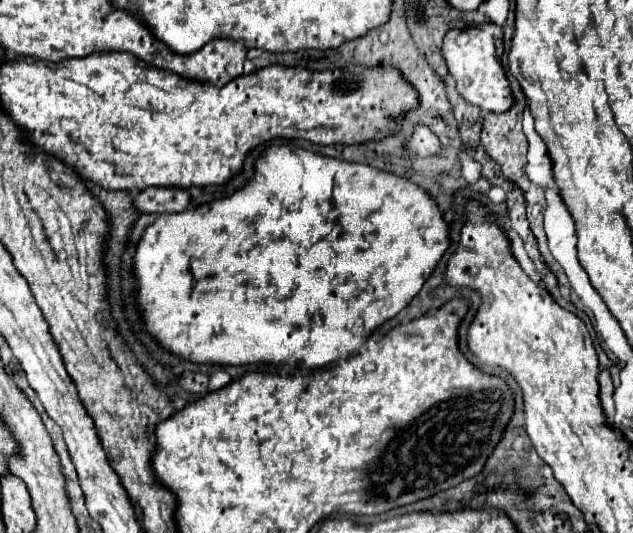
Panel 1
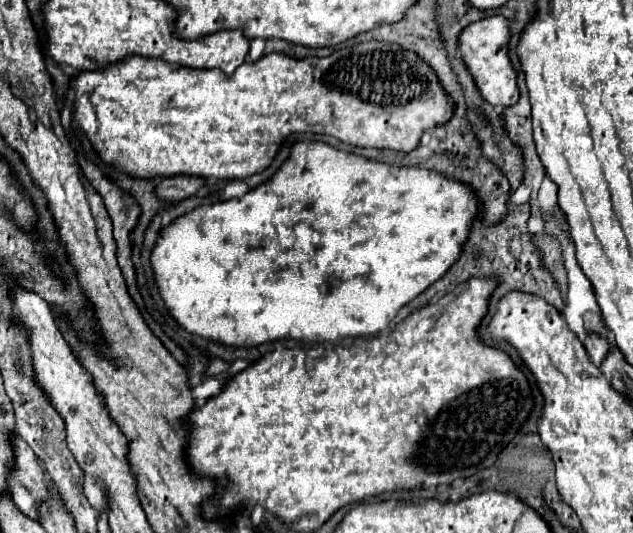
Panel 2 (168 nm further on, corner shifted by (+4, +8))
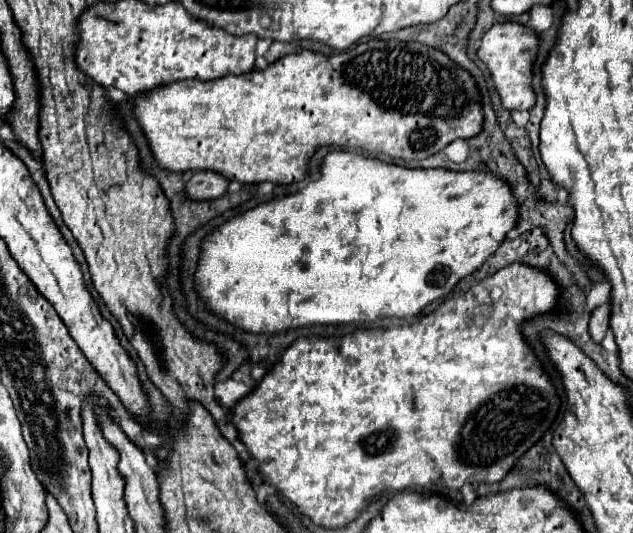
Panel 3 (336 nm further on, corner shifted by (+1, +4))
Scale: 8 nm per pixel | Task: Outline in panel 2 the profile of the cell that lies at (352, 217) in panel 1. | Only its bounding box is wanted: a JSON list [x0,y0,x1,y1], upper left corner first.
[149,142,479,348]

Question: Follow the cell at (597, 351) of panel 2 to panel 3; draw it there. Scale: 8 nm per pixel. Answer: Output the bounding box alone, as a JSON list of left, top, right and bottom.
[590,302,610,342]

